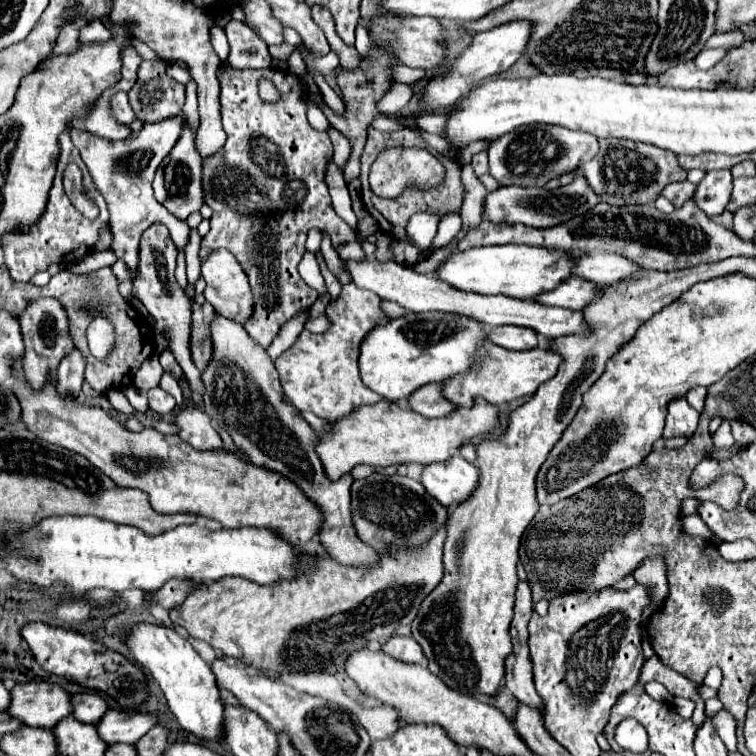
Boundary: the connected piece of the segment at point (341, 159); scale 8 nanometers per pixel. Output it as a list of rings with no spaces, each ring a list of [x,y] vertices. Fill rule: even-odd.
[[[328,128],[328,136],[330,136],[332,144],[334,144],[334,158],[332,160],[340,170],[344,170],[344,166],[346,166],[346,162],[350,158],[350,150],[352,150],[350,140],[342,132],[338,132],[334,128]]]

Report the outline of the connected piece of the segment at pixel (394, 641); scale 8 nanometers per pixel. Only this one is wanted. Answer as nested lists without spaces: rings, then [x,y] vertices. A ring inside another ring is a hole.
[[[396,634],[390,636],[382,644],[382,652],[408,664],[422,664],[426,658],[420,644],[412,636],[396,636]]]

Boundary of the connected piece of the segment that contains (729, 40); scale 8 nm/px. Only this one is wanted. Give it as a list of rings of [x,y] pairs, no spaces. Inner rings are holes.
[[[734,32],[734,34],[714,34],[708,40],[708,48],[724,48],[724,50],[732,50],[736,46],[740,46],[744,42],[744,34],[742,32]]]

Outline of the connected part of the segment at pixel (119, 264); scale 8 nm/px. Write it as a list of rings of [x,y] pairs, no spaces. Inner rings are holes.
[[[116,260],[114,264],[112,264],[112,270],[114,270],[114,276],[122,282],[122,280],[136,280],[136,276],[138,276],[138,270],[128,270],[128,266],[122,262],[122,260]]]

